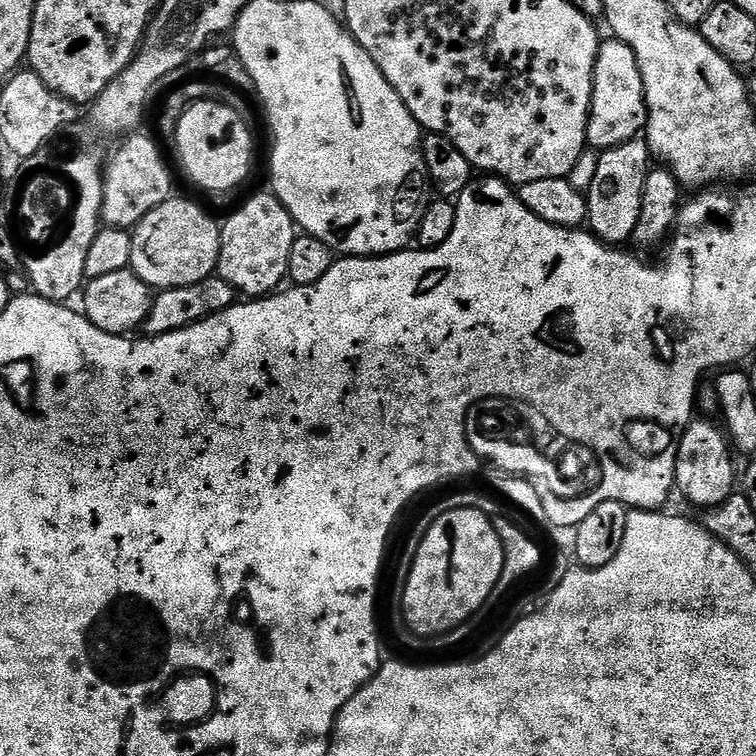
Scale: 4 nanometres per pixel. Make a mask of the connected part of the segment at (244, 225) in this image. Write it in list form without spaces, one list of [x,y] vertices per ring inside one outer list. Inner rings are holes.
[[[267,195],[250,197],[228,221],[223,221],[220,230],[220,261],[216,272],[237,293],[245,292],[248,298],[263,298],[285,283],[290,246],[294,246],[298,235],[297,226],[282,202],[275,195]]]

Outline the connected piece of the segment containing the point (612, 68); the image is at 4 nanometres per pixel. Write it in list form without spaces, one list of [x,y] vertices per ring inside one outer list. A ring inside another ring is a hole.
[[[615,38],[601,39],[598,58],[592,75],[592,105],[588,111],[588,143],[592,150],[603,150],[622,146],[622,142],[630,142],[637,139],[647,129],[648,107],[646,106],[646,94],[642,86],[642,74],[638,70],[638,58],[634,58],[634,50],[626,46],[626,42]]]

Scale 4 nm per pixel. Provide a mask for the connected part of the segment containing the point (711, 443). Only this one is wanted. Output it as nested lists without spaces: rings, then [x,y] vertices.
[[[693,419],[681,431],[676,445],[676,483],[675,487],[680,488],[680,492],[692,504],[697,504],[700,510],[709,508],[717,508],[722,502],[726,502],[734,495],[735,486],[738,484],[738,468],[732,465],[732,456],[734,457],[733,449],[730,447],[730,441],[719,427],[716,428],[708,420]]]

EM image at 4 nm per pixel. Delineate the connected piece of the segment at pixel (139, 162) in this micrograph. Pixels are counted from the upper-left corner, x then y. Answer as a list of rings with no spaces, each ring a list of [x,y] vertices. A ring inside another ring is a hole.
[[[132,134],[121,139],[117,143],[121,144],[103,165],[104,197],[100,206],[100,219],[109,228],[135,228],[141,218],[150,214],[150,210],[173,195],[172,176],[155,142],[148,136],[140,135]]]

